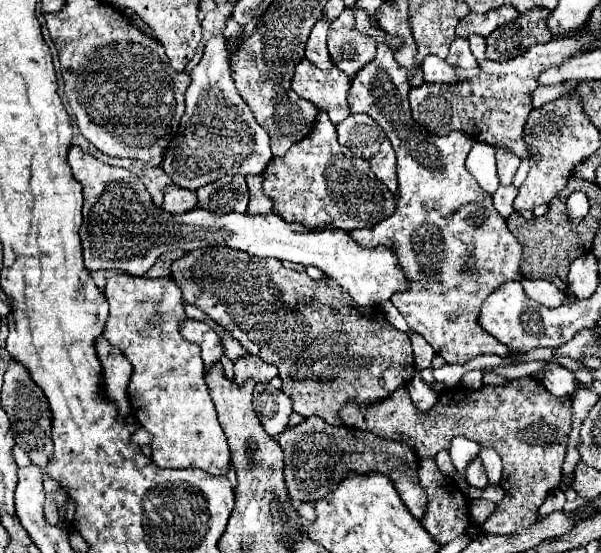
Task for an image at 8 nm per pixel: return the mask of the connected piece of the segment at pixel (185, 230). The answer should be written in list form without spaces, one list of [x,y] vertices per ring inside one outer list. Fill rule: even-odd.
[[[72,145],[68,149],[68,165],[74,177],[84,187],[84,223],[80,239],[84,247],[84,265],[88,271],[98,269],[124,269],[130,275],[144,275],[164,251],[172,249],[202,249],[202,247],[232,247],[256,257],[288,259],[292,263],[316,265],[326,275],[336,279],[358,305],[384,303],[396,291],[408,291],[410,281],[400,267],[392,247],[362,247],[348,231],[338,227],[308,229],[302,223],[288,223],[274,213],[248,215],[228,213],[214,215],[200,207],[172,215],[152,205],[152,197],[142,187],[142,181],[130,169],[112,167],[94,155],[84,153]]]

